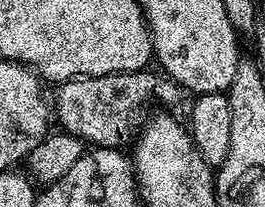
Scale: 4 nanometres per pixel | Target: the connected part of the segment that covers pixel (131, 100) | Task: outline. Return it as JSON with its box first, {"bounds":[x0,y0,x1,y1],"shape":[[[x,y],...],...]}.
{"bounds":[52,69,184,148],"shape":[[[149,69],[136,70],[132,74],[105,74],[95,78],[73,78],[70,82],[57,87],[58,95],[53,95],[52,110],[65,133],[93,144],[98,148],[118,148],[126,142],[133,143],[143,125],[142,113],[149,102],[163,102],[163,107],[174,108],[184,97],[184,91],[178,83],[161,73],[150,74]]]}

